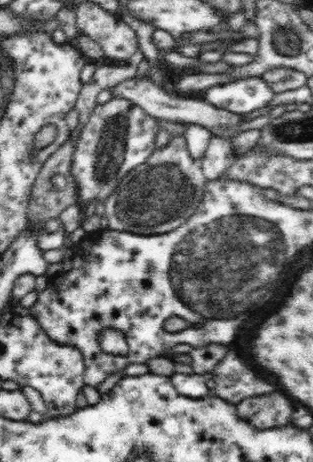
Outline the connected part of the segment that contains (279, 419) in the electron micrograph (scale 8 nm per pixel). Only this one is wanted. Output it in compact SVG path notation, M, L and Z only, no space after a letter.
M262 394L240 400L236 405L238 417L250 421L257 429L292 425L294 406L282 394Z

